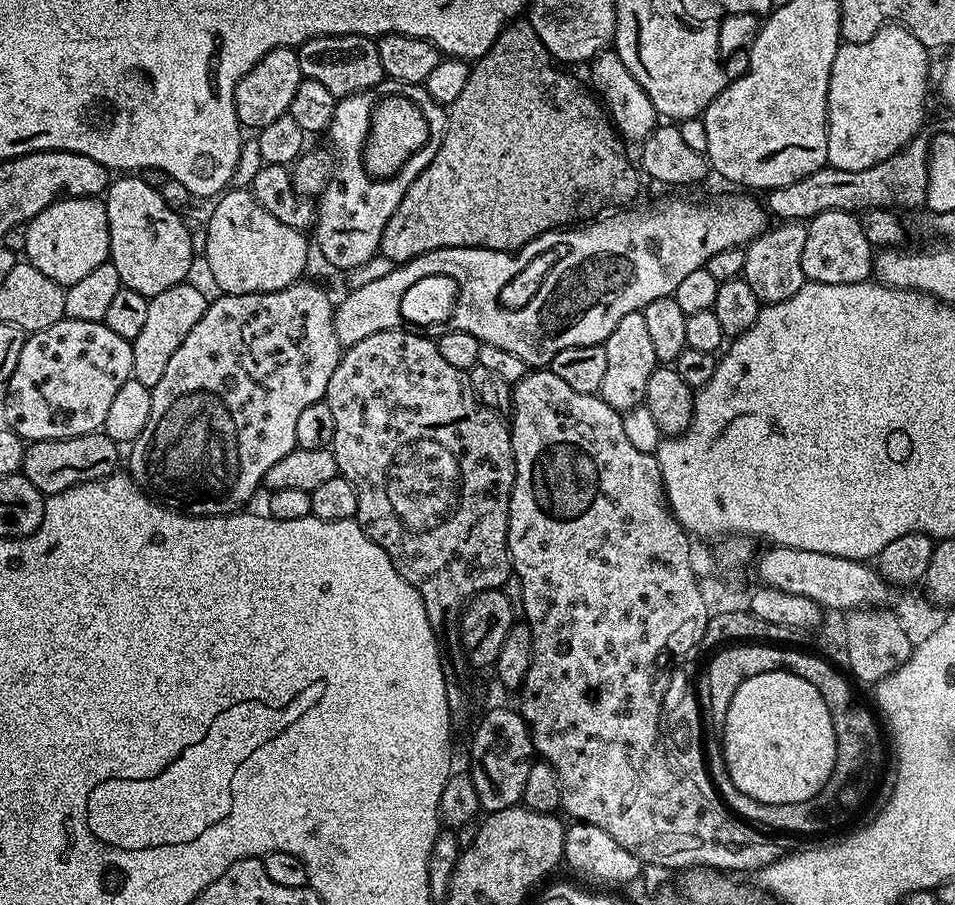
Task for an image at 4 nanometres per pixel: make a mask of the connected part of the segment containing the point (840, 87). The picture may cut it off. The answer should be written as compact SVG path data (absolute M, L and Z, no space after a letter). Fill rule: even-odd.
M887 23L879 28L870 38L870 42L842 46L836 55L836 64L830 70L830 86L828 87L828 164L834 168L872 168L882 160L888 160L892 153L899 152L901 147L908 143L909 139L916 135L918 129L925 123L924 99L928 96L928 90L924 87L924 55L926 49L922 42L914 38L901 24Z

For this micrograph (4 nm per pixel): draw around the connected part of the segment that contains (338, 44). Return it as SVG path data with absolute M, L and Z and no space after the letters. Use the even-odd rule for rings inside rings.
M319 36L304 41L296 49L298 66L303 79L322 82L330 94L343 98L350 94L358 94L362 90L370 90L385 80L382 70L382 58L378 58L376 40L370 36Z

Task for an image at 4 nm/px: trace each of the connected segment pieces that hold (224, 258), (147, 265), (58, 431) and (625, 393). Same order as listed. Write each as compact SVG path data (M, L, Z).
M248 190L225 191L213 204L216 205L204 236L204 256L208 259L208 272L221 293L237 296L273 292L295 284L305 275L310 240L301 229L278 222Z
M124 174L113 179L106 193L108 206L108 229L110 230L110 250L108 255L123 287L134 290L149 298L170 290L170 286L185 283L192 268L192 236L184 225L184 220L164 201L164 196L136 174Z
M67 318L54 322L54 326L50 326L46 330L31 333L31 335L28 336L26 346L22 346L22 355L18 358L18 366L14 370L14 374L10 374L8 383L3 389L3 392L5 391L5 421L3 420L3 423L25 442L31 442L33 440L65 440L66 438L74 438L82 434L99 432L103 429L104 423L106 422L106 413L109 412L114 398L118 395L119 388L121 388L127 380L132 379L133 362L132 341L126 338L118 338L118 334L114 334L114 330L110 330L110 326L106 326L102 322L78 322L77 320L69 320Z
M644 313L626 314L626 318L614 326L603 346L606 350L606 375L602 377L599 397L621 414L628 414L631 408L639 409L644 403L646 382L650 382L650 374L658 366Z

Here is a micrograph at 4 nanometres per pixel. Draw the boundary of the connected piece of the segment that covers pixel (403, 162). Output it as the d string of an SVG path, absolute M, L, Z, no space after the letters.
M412 100L404 104L386 104L386 118L376 118L378 110L370 116L370 140L360 144L360 172L369 178L402 178L406 168L422 150L434 142L434 116L426 114L426 108L418 108Z

